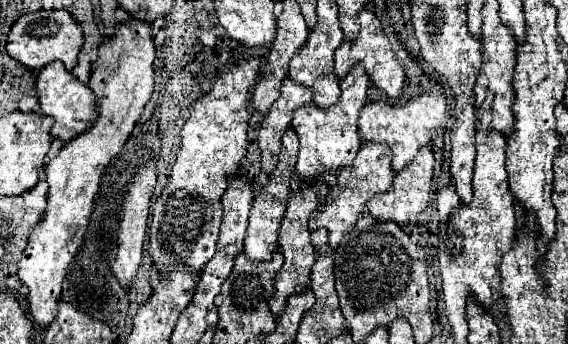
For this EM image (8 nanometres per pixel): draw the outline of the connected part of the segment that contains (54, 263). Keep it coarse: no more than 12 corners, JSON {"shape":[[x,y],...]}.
{"shape":[[150,24],[98,48],[98,118],[46,166],[48,208],[18,264],[46,328],[106,164],[154,86]]}

